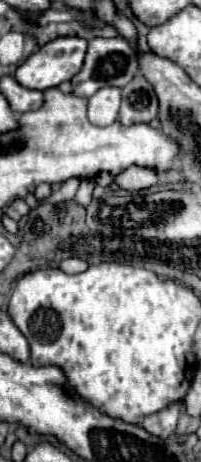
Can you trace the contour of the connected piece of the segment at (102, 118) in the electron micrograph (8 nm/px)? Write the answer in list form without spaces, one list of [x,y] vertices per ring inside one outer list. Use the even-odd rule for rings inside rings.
[[[103,87],[89,99],[89,121],[93,125],[111,125],[117,119],[121,103],[119,87]]]

